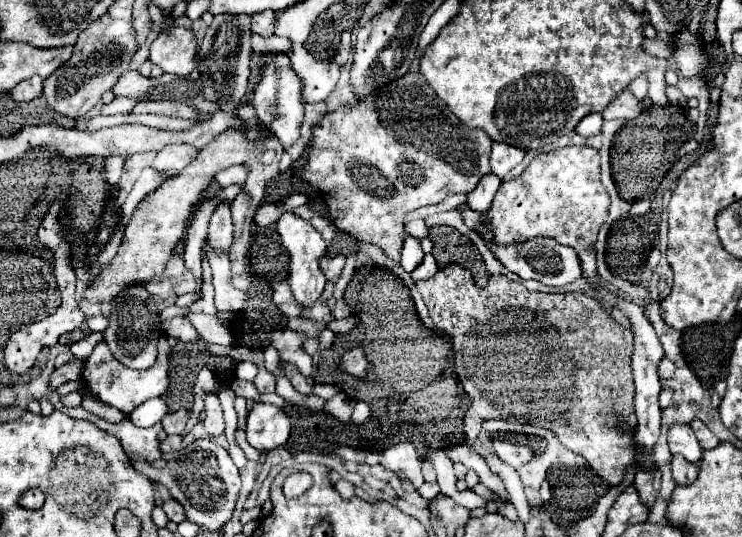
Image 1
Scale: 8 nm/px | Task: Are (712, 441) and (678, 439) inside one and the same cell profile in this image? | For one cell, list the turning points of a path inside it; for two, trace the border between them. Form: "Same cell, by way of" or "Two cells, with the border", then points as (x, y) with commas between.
Two cells, with the border (691, 424), (704, 451)

